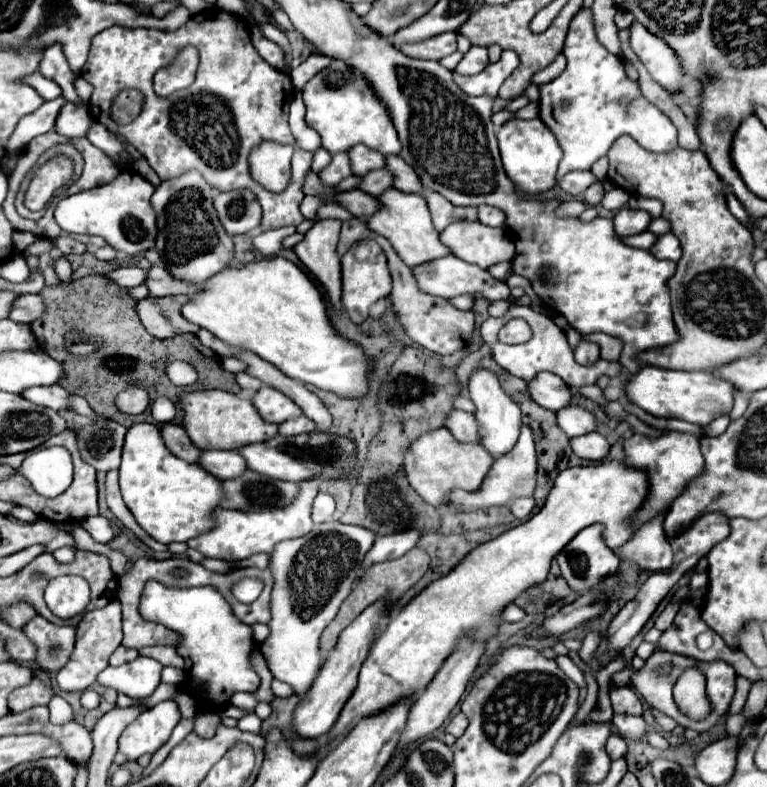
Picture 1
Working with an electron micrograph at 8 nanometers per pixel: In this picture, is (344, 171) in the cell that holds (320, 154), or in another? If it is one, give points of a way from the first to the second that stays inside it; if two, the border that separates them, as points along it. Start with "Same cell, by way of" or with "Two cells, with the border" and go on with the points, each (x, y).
Two cells, with the border (318, 174), (319, 171), (322, 171), (331, 163), (332, 156)

